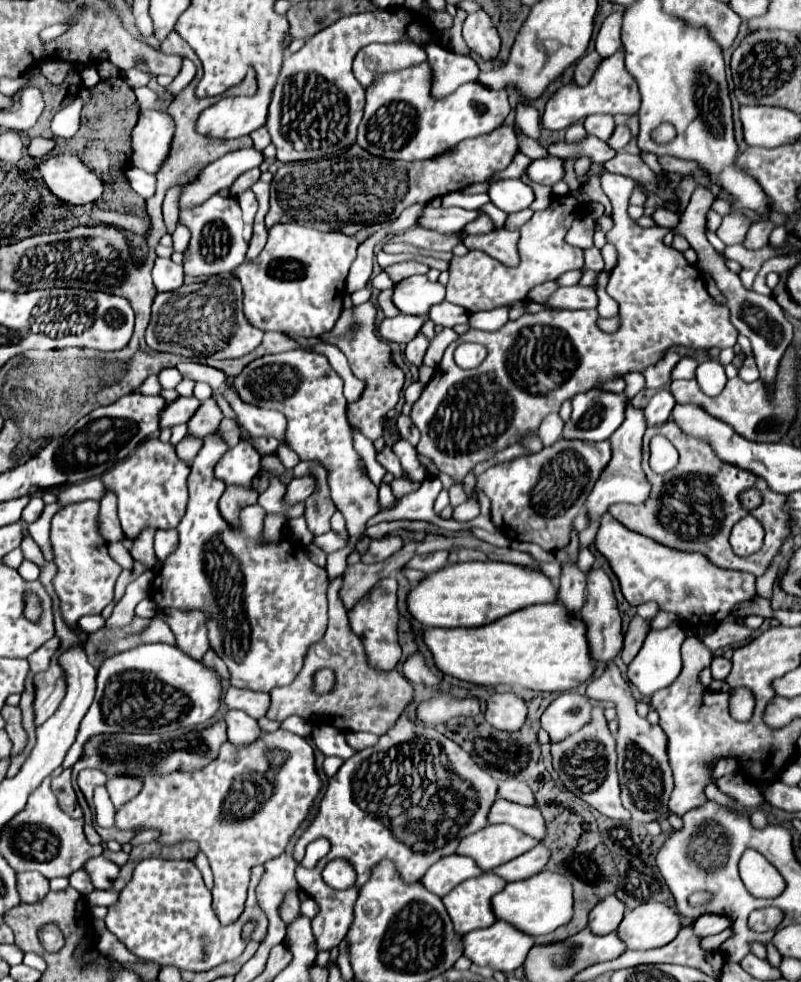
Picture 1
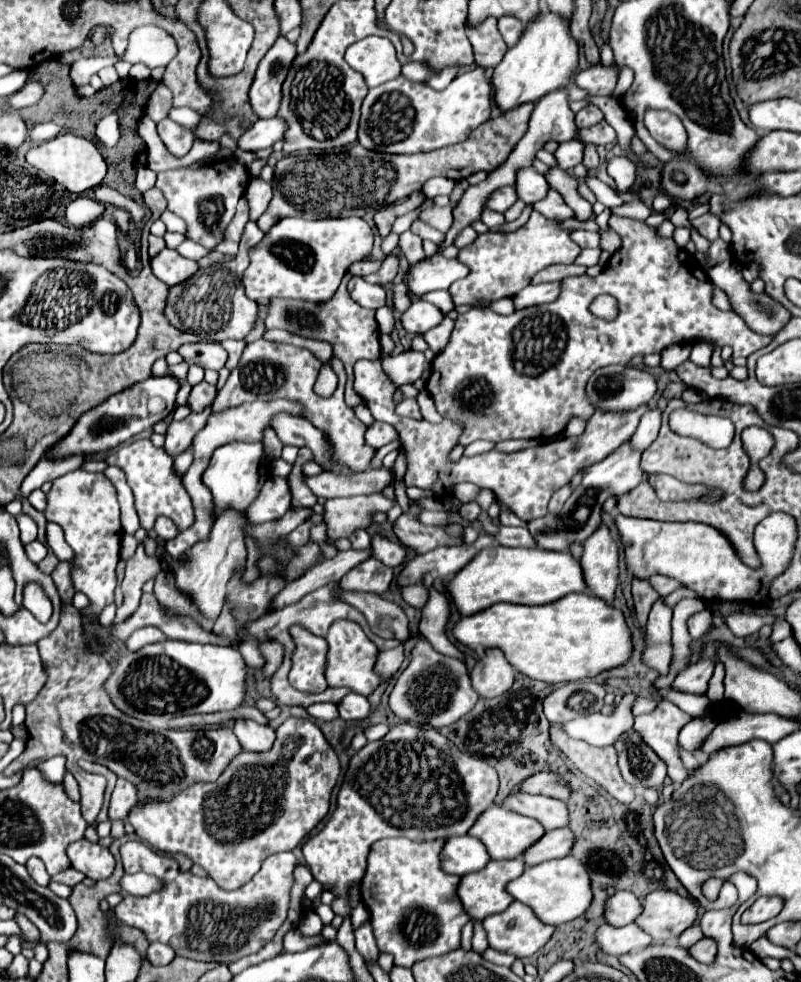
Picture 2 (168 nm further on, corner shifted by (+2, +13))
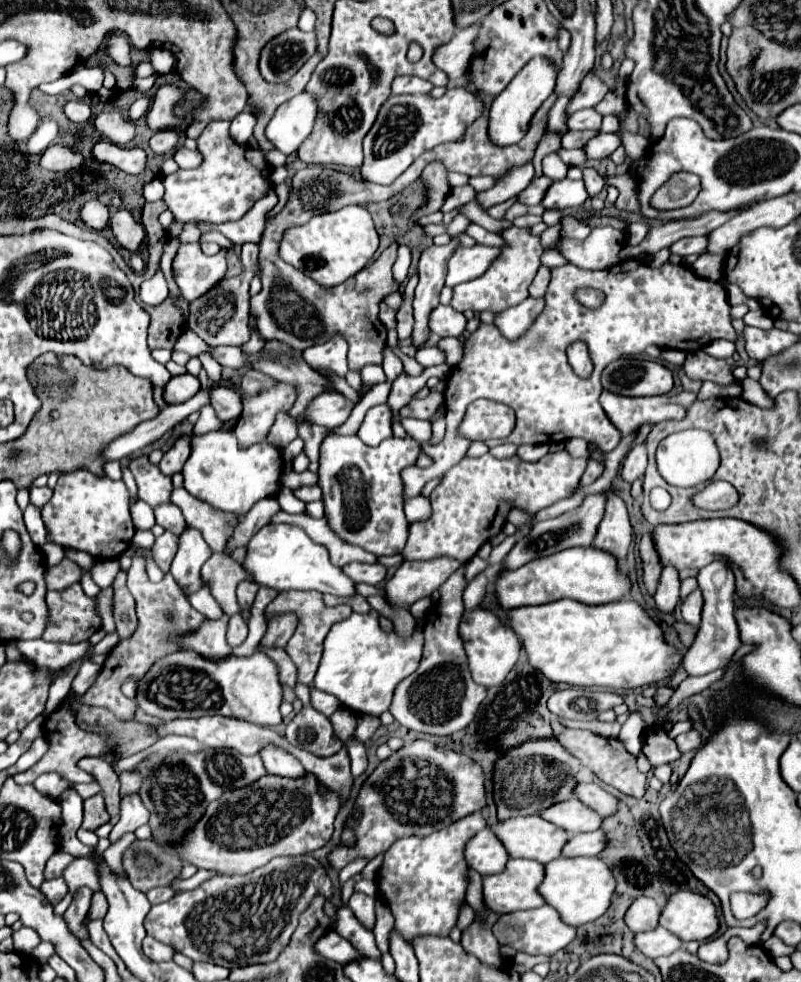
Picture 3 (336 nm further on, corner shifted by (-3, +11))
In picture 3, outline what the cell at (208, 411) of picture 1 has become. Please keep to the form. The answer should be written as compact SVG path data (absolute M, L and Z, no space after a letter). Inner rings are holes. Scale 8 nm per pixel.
M192 435L180 437L180 439L176 441L176 445L162 457L158 469L160 469L164 475L172 477L174 473L180 473L180 471L182 471L186 459L188 459L188 455L190 455L190 441L192 441Z

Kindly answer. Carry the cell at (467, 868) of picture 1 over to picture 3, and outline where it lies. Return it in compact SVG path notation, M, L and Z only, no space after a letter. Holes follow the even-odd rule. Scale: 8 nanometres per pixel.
M486 827L478 835L474 835L466 845L466 863L476 869L480 875L494 875L504 871L510 855L502 847L502 841Z

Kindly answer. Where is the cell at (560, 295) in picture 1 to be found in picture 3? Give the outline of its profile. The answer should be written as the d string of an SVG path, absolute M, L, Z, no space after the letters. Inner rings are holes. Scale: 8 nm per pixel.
M528 297L522 303L506 311L500 311L494 317L494 325L506 339L510 341L520 339L520 335L526 335L526 331L530 329L530 323L534 323L534 319L542 313L542 307L544 307L544 299Z

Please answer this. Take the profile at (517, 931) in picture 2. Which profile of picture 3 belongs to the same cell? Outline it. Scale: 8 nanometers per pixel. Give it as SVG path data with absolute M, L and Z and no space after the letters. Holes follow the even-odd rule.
M544 905L530 911L516 911L502 915L494 925L494 935L502 945L508 945L516 951L526 951L530 955L554 955L574 941L576 929L566 925L560 919L558 911L554 911L554 907Z

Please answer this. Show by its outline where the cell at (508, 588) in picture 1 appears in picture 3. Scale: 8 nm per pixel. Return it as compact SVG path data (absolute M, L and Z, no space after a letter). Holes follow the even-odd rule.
M596 547L564 549L546 559L536 559L534 563L526 563L518 571L502 571L496 579L498 603L506 609L524 607L524 605L544 605L566 597L586 605L604 605L628 597L630 589L632 589L632 581L628 573L620 569L618 559Z

